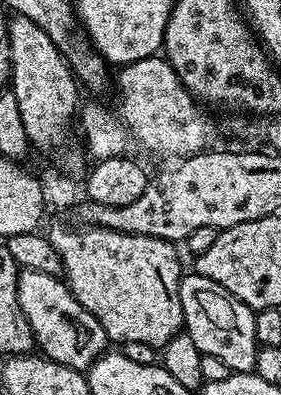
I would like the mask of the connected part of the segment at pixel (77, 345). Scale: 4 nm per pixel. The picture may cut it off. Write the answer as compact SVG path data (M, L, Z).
M22 269L17 275L17 295L19 308L23 308L27 324L31 324L36 349L44 357L67 368L85 372L95 359L106 353L107 339L103 324L99 324L99 320L95 320L95 316L91 316L79 300L75 300L68 285L58 275Z

